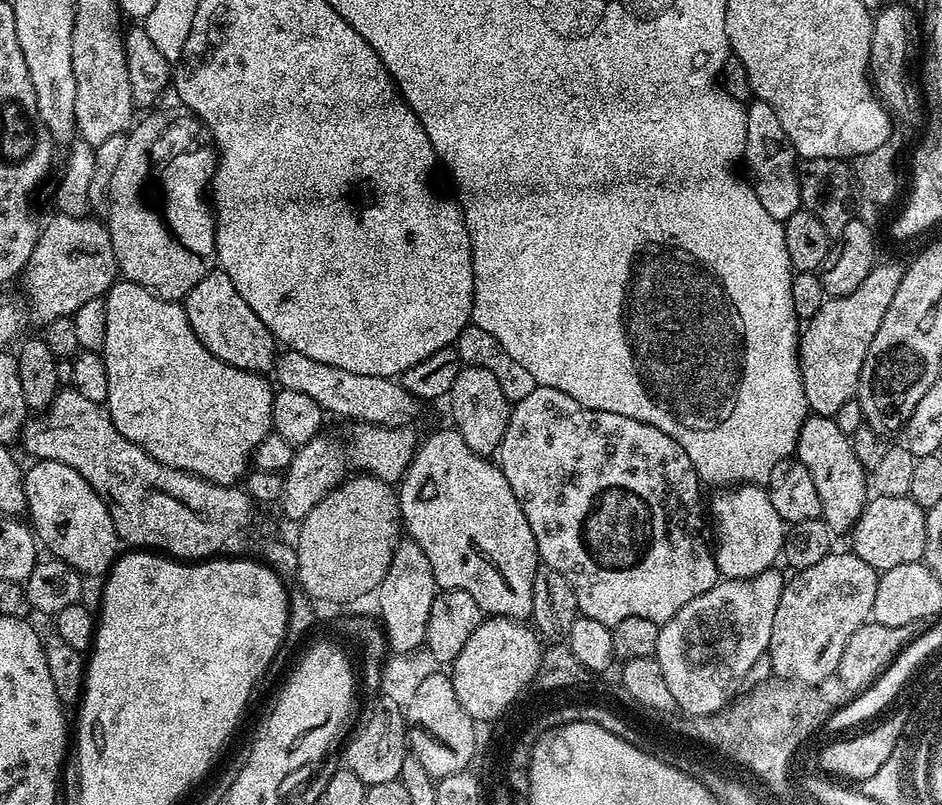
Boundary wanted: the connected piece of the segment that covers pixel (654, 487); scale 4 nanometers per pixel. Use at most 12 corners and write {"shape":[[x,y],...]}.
{"shape":[[541,388],[498,467],[579,615],[666,623],[718,583],[656,426]]}

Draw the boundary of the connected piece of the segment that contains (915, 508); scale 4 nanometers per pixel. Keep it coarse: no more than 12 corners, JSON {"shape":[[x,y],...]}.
{"shape":[[873,495],[850,533],[877,573],[921,562],[926,512]]}

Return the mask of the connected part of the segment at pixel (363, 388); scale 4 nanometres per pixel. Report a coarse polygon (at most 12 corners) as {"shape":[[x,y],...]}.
{"shape":[[277,355],[280,388],[347,422],[402,428],[422,408],[395,379]]}

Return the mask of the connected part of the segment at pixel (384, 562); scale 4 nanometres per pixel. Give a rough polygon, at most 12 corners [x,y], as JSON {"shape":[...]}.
{"shape":[[371,474],[299,521],[299,587],[348,606],[380,586],[400,498]]}

